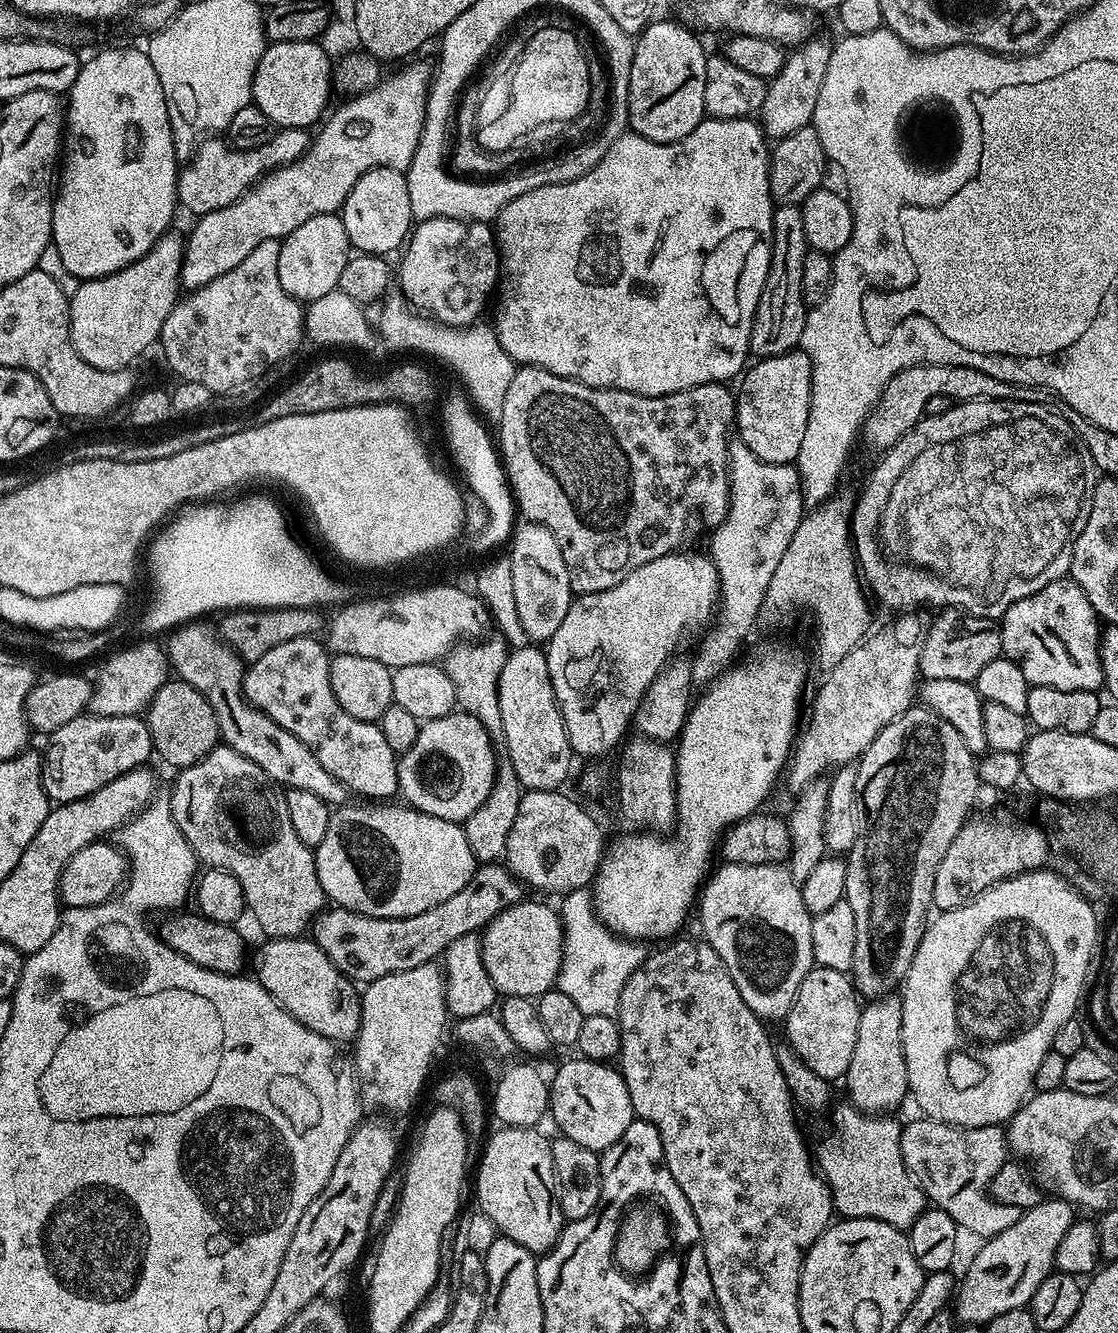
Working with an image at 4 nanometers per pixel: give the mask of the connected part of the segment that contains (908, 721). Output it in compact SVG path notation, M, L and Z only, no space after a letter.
M913 706L907 708L890 726L870 742L870 746L861 754L856 764L856 813L858 814L858 838L854 838L854 846L846 853L846 886L844 887L844 899L847 900L850 910L854 910L854 962L850 973L854 981L854 987L865 1001L879 1000L881 996L893 995L901 987L902 981L910 970L910 962L914 962L914 954L918 950L918 942L924 937L924 929L929 923L928 908L933 907L932 895L934 894L934 877L938 875L938 862L946 850L950 850L950 842L958 838L958 830L973 815L972 807L976 804L976 795L982 792L980 774L978 771L977 757L962 742L958 730L946 722L938 714L934 714L926 707Z

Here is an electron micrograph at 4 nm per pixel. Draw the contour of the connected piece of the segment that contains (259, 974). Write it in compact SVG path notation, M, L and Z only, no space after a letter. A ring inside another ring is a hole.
M278 936L265 939L263 942L265 944L257 952L254 952L250 960L251 967L252 964L256 967L254 978L257 982L295 1020L302 1022L302 1026L314 1030L314 1034L322 1034L326 1038L337 1042L345 1042L344 1040L348 1040L348 1042L355 1041L357 1032L360 1029L361 1003L361 993L358 991L357 985L349 980L347 976L344 976L342 970L338 970L338 966L334 966L334 962L330 962L330 958L326 958L324 951L311 938L305 938L304 936Z

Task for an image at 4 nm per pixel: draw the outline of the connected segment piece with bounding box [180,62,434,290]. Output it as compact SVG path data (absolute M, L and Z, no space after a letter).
M416 62L405 63L403 65L405 68L393 76L385 75L380 83L374 85L368 92L345 99L341 103L344 105L319 125L320 133L317 136L315 133L301 160L295 160L274 169L273 172L268 172L257 184L252 185L250 191L242 194L242 198L230 202L230 206L222 206L222 210L214 210L199 217L195 221L197 224L193 226L192 233L187 233L184 242L184 261L180 267L181 285L188 290L206 286L245 261L246 256L260 242L266 242L268 239L281 241L294 230L298 230L302 222L310 222L312 216L327 212L339 213L350 190L354 190L354 182L358 182L358 178L362 178L362 174L366 174L372 168L393 168L407 173L418 150L422 126L428 118L426 114L428 90L434 75L431 63L429 65L412 63Z

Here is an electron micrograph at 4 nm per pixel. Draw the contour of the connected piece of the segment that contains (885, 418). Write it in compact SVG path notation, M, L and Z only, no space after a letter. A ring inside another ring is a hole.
M916 364L913 368L903 368L884 387L880 401L868 413L863 439L868 439L872 448L887 450L900 439L903 433L909 432L925 415L924 404L931 402L935 396L949 396L949 401L965 400L1018 400L1029 395L1030 389L1025 384L1002 382L998 378L990 378L990 374L982 374L982 370L974 370L966 366L950 366L949 364Z

